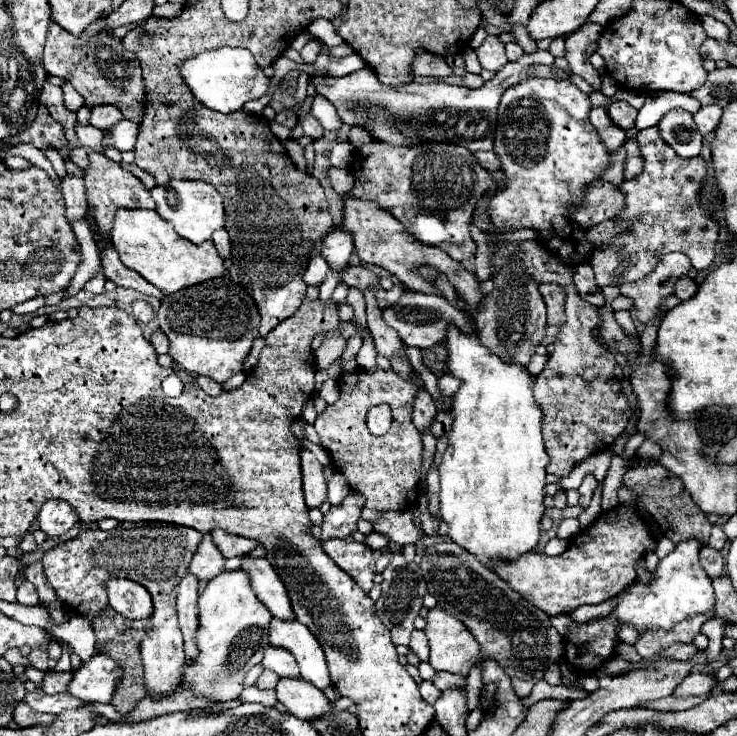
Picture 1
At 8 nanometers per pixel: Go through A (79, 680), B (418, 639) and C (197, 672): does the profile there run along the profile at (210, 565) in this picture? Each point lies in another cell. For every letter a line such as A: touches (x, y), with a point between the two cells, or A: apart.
A: apart
B: apart
C: touches (217, 575)

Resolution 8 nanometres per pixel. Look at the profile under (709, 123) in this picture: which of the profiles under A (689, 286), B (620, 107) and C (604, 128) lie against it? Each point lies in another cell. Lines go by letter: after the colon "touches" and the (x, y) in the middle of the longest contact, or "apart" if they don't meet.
A: apart
B: apart
C: apart

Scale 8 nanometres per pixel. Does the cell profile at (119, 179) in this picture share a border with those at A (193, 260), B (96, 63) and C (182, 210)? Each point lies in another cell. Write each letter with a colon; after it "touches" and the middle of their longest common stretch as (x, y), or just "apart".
A: touches (125, 208)
B: apart
C: touches (152, 199)

